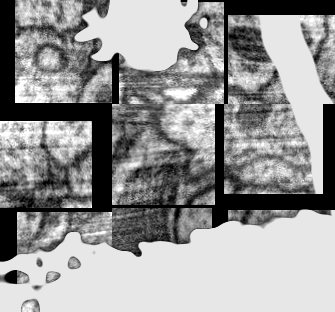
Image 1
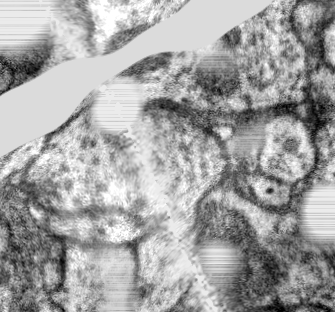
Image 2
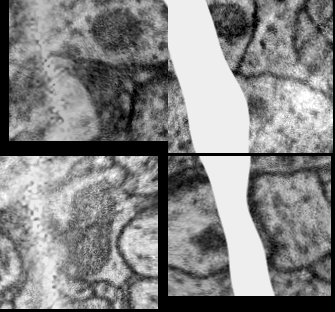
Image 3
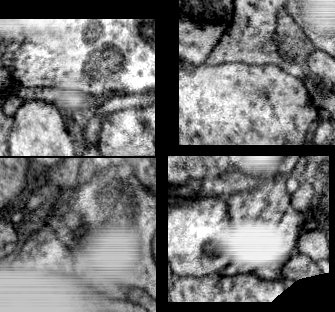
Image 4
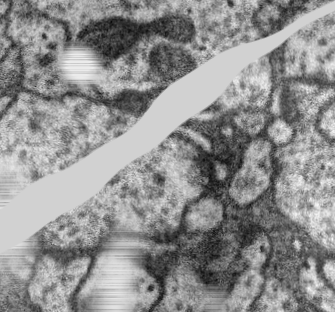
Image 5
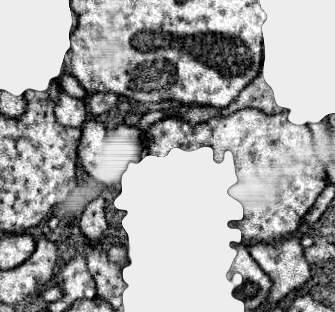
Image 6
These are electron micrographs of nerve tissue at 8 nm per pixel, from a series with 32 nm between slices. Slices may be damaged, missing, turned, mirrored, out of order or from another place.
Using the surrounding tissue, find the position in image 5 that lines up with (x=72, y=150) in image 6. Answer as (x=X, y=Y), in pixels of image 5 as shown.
(x=276, y=169)

